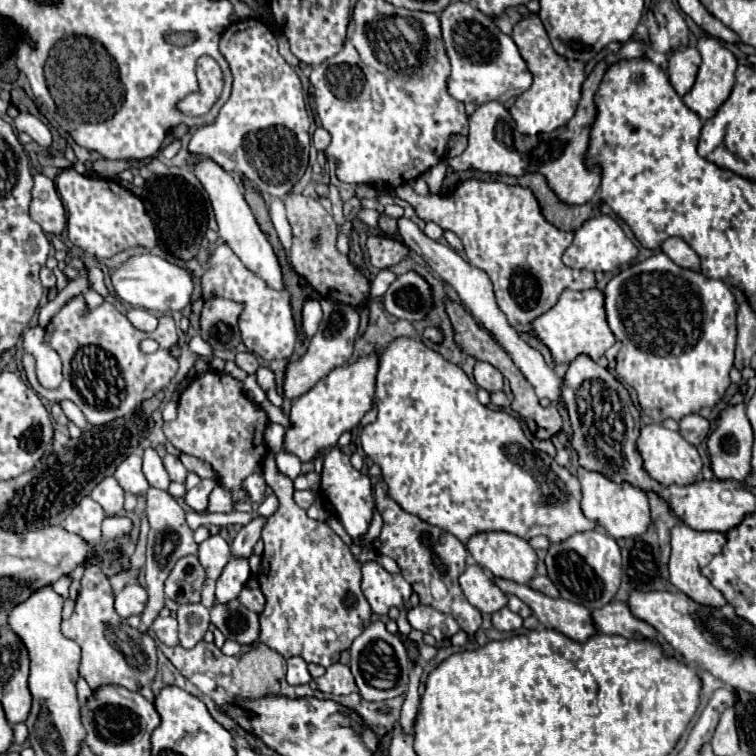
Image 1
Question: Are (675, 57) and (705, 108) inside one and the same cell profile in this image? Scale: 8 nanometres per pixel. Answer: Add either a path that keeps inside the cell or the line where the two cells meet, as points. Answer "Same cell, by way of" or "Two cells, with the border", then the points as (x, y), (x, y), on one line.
Two cells, with the border (683, 97), (694, 86), (701, 64), (701, 54), (695, 45)

